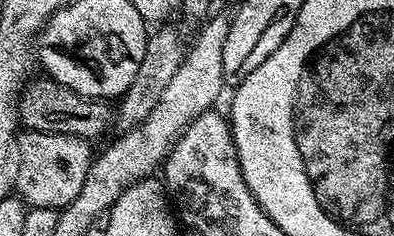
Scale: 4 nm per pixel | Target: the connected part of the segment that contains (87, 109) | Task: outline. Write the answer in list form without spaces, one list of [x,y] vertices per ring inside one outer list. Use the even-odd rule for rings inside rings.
[[[43,76],[40,82],[28,81],[17,101],[19,103],[19,124],[24,131],[36,130],[50,134],[68,134],[88,140],[96,140],[113,126],[113,106],[102,98],[90,98],[65,88],[53,79]]]

